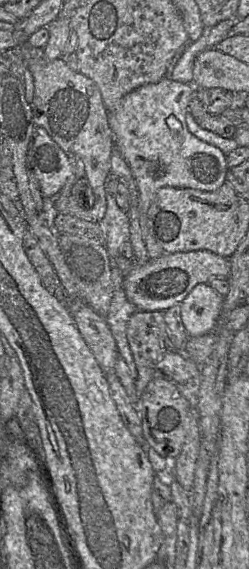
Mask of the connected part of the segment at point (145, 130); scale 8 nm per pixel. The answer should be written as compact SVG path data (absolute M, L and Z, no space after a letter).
M165 76L157 83L143 85L126 94L114 109L108 111L114 148L129 165L138 188L139 222L150 259L165 253L148 229L148 210L157 191L163 187L215 191L226 182L226 155L218 147L198 139L187 127L185 115L193 90L193 84Z

